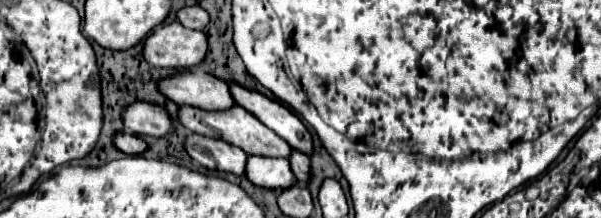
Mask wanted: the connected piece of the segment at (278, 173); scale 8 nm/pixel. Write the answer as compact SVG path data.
M253 158L247 160L247 178L255 186L263 186L269 190L287 190L295 184L295 176L291 172L289 160L283 158Z

